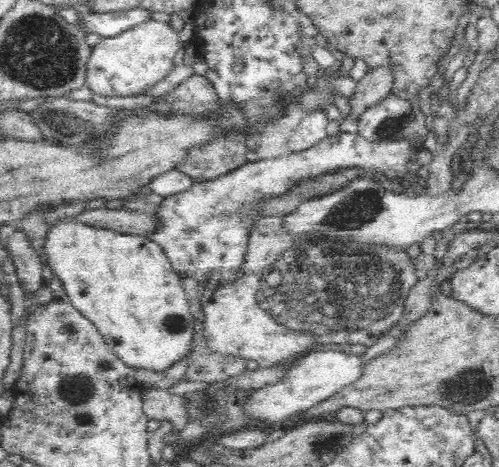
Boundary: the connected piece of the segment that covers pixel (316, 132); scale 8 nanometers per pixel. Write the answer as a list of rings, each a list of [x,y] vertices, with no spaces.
[[[312,113],[303,117],[299,127],[288,139],[290,152],[300,152],[311,149],[327,136],[328,119],[326,113]]]

